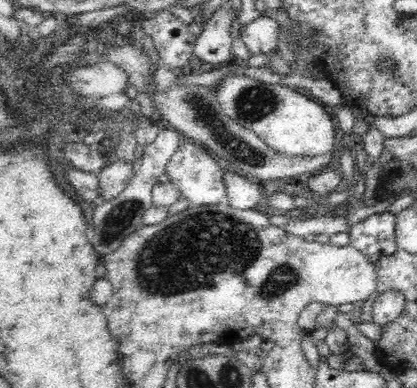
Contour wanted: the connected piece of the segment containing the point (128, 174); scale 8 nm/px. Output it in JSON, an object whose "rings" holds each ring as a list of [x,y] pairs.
{"rings":[[[116,160],[108,164],[99,176],[100,196],[98,196],[96,204],[102,201],[108,201],[118,196],[122,189],[132,180],[134,176],[133,162],[124,162],[124,160]]]}

